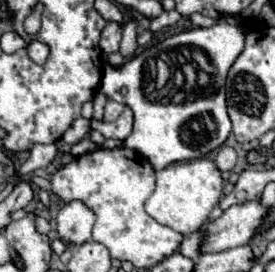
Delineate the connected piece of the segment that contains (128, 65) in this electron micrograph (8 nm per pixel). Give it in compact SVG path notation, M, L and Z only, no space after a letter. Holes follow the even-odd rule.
M226 16L218 20L210 28L192 28L180 34L174 34L144 52L136 54L128 62L124 62L118 68L110 68L108 64L102 70L102 82L100 82L100 92L104 92L108 98L126 104L134 112L134 130L132 134L124 140L124 146L130 150L136 150L142 154L154 170L162 170L168 164L182 162L182 160L194 160L200 156L206 156L214 148L222 146L228 134L232 132L232 124L226 112L226 94L224 94L224 82L228 68L234 64L234 60L240 56L244 48L244 28L238 18ZM182 64L192 64L196 72L204 72L208 76L208 88L194 88L190 92L184 90L186 78L182 74Z

